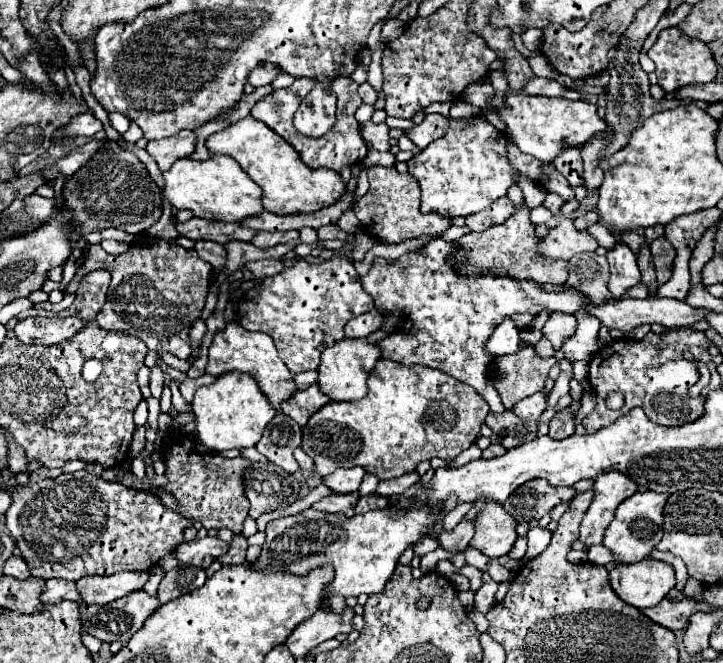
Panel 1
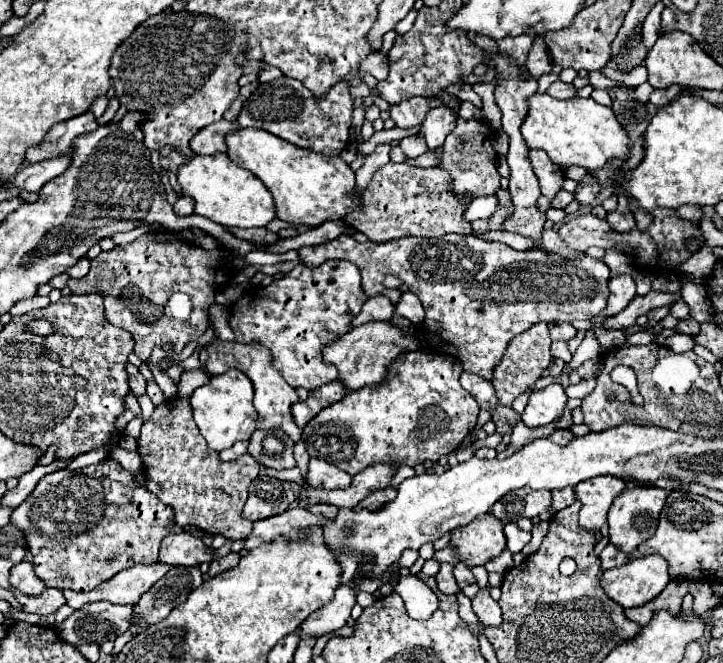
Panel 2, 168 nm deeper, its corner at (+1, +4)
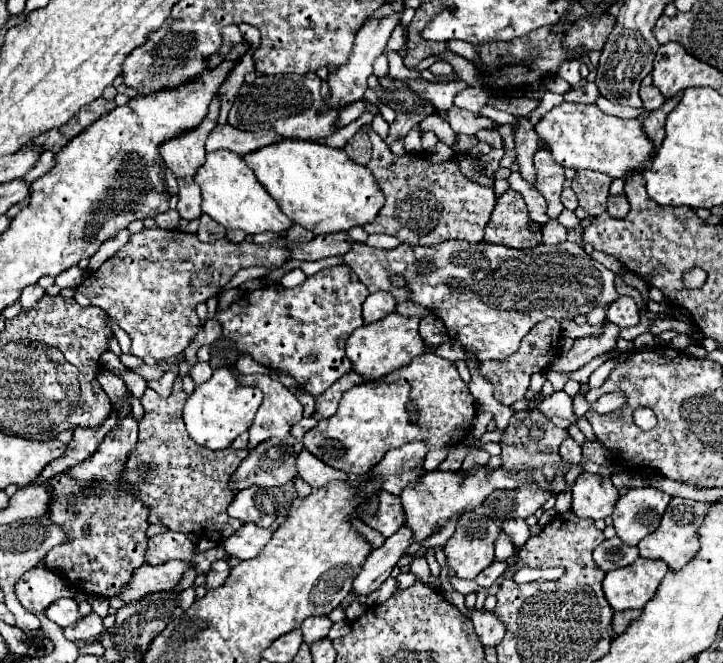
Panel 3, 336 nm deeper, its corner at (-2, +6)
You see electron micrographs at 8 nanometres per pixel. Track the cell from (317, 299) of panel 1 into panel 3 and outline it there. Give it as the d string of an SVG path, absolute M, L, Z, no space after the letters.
M334 266L308 276L304 284L292 290L268 286L250 292L218 312L216 318L222 326L222 336L236 342L238 352L250 354L268 370L290 374L308 394L320 396L352 370L344 344L364 324L362 304L368 294L368 288L364 288L352 268Z

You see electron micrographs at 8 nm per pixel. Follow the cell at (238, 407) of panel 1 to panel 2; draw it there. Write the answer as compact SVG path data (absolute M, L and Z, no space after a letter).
M227 370L221 376L211 376L209 384L199 386L191 396L193 418L201 430L201 436L207 440L211 450L231 448L239 440L249 440L257 430L257 412L253 410L253 384L241 370Z

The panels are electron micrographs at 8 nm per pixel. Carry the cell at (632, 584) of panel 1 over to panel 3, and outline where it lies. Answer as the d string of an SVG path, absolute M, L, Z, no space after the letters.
M638 558L626 568L606 572L602 582L604 596L612 610L644 608L656 596L656 590L666 576L668 566L662 560Z

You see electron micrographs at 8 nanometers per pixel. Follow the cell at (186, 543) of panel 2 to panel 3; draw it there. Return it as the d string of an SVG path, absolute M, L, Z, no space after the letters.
M162 532L148 540L146 564L158 566L168 560L190 560L196 546L182 532Z

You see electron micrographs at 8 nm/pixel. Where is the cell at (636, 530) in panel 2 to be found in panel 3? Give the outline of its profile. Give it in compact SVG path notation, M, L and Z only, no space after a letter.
M632 488L614 508L614 528L622 542L636 546L646 534L654 532L672 496L656 488Z

